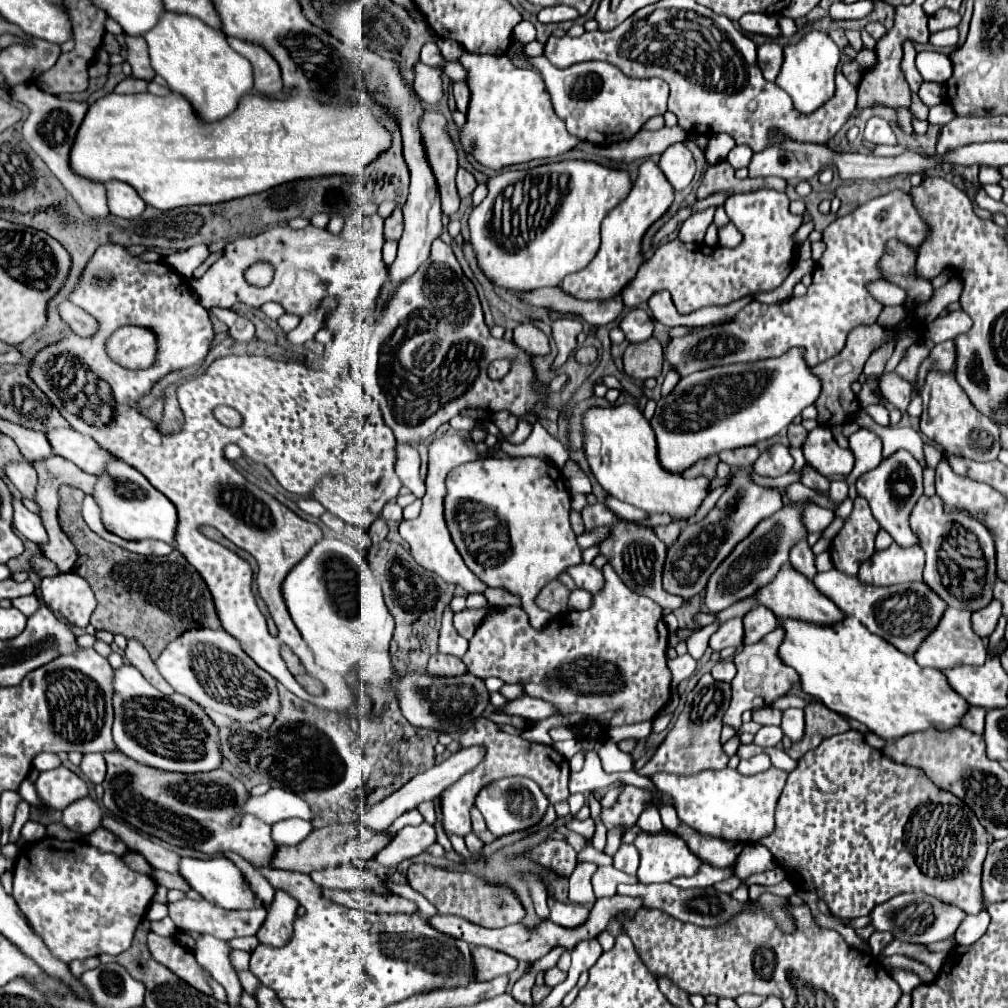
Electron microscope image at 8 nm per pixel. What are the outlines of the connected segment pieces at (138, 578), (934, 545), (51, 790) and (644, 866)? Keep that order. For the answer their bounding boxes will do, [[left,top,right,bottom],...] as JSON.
[[59,485,221,659],[909,495,995,611],[35,765,87,811],[635,829,701,883]]

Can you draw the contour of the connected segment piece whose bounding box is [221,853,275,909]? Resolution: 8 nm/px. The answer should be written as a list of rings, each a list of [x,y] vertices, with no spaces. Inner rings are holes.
[[[221,853],[221,855],[227,857],[229,861],[237,863],[237,867],[243,867],[241,873],[245,875],[247,881],[251,881],[251,885],[253,885],[251,889],[257,893],[257,901],[261,901],[263,907],[269,909],[271,901],[273,901],[273,895],[275,895],[275,889],[271,887],[271,883],[249,861],[245,861],[241,855],[237,855],[237,853]]]

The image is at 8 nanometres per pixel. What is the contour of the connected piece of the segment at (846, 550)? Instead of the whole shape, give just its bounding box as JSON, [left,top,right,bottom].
[831,495,879,577]

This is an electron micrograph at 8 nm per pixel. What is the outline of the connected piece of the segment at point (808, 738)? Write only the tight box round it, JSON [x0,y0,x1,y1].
[787,703,851,759]

